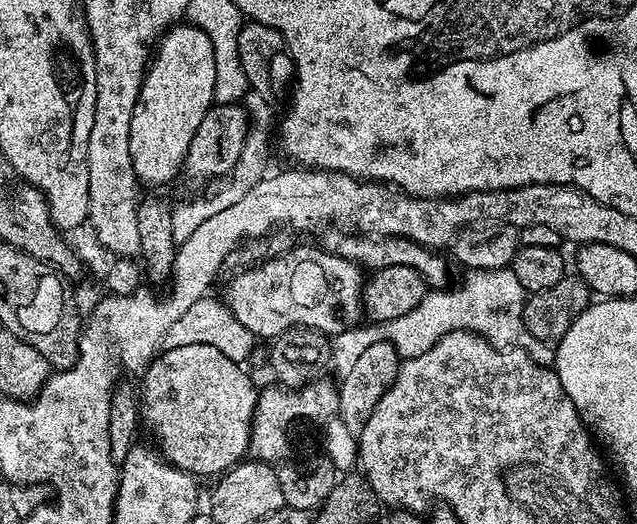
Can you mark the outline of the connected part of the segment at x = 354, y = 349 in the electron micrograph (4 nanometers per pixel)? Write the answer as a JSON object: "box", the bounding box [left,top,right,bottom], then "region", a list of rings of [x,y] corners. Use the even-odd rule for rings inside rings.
{"box":[334,270,525,369],"region":[[[499,270],[494,274],[476,271],[468,276],[471,277],[463,284],[464,293],[435,290],[424,296],[423,301],[417,306],[413,306],[409,314],[401,314],[401,318],[379,323],[371,322],[368,323],[368,328],[344,327],[343,331],[334,337],[335,360],[340,364],[340,369],[350,368],[351,364],[357,362],[357,358],[361,358],[361,354],[369,350],[369,346],[376,344],[378,340],[385,340],[388,344],[394,345],[403,358],[425,354],[425,350],[434,346],[446,332],[463,330],[463,320],[455,320],[455,308],[499,308],[499,300],[509,300],[509,311],[512,314],[522,309],[525,293],[521,282],[517,282],[517,274],[509,270]]]}

